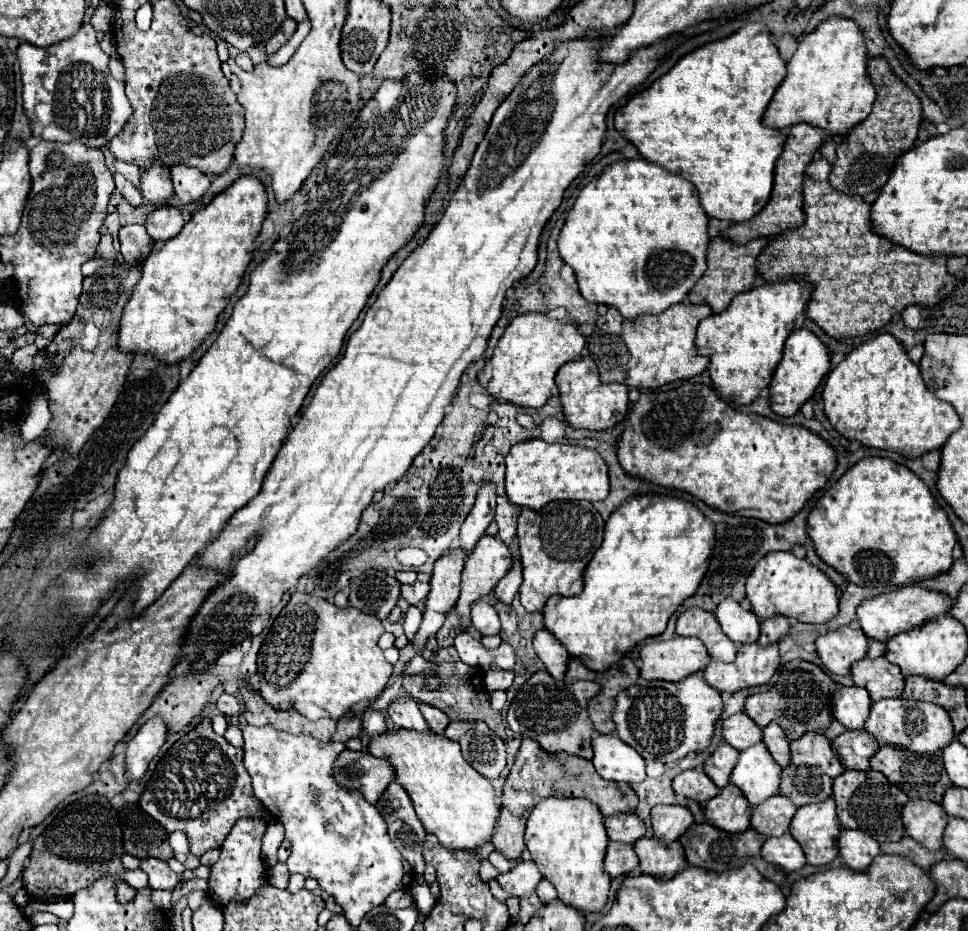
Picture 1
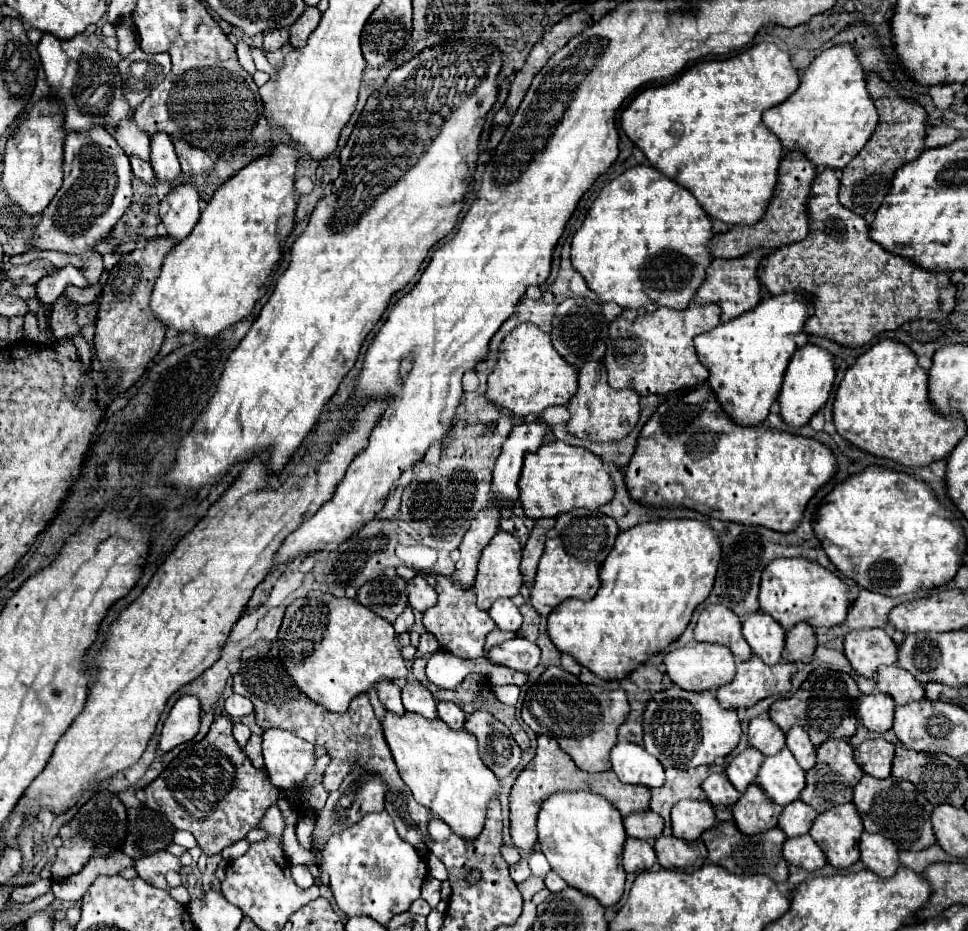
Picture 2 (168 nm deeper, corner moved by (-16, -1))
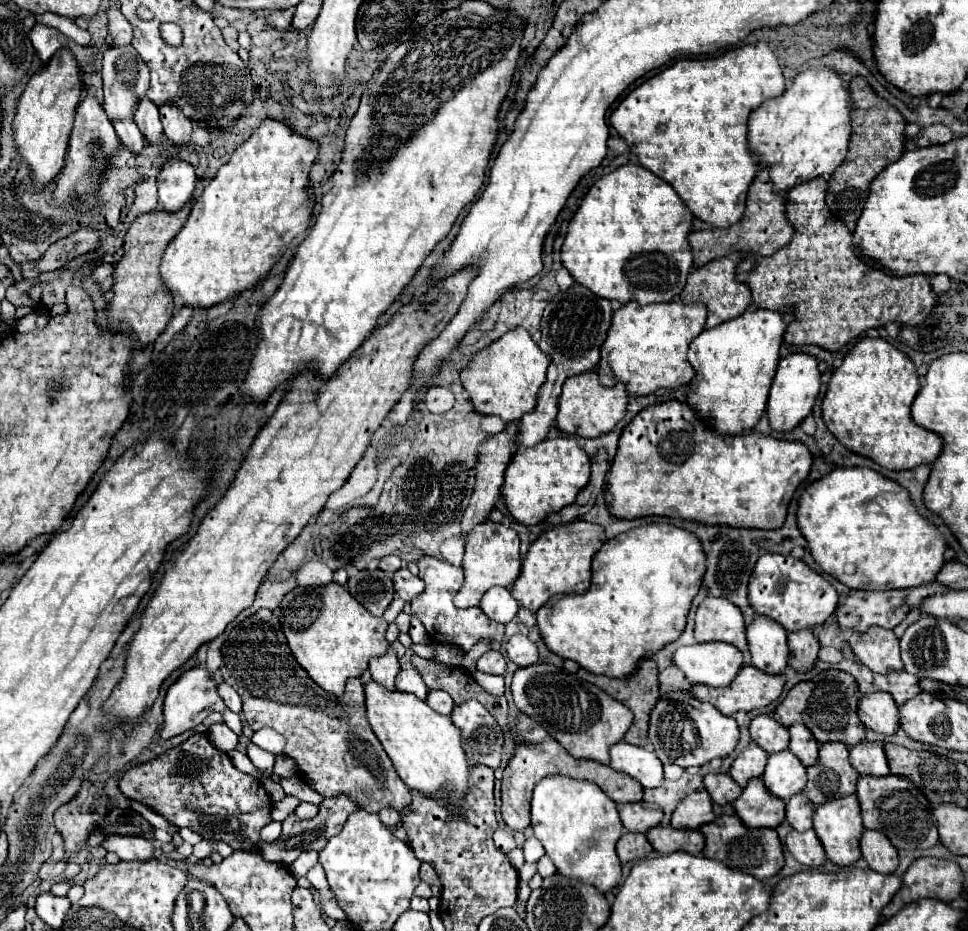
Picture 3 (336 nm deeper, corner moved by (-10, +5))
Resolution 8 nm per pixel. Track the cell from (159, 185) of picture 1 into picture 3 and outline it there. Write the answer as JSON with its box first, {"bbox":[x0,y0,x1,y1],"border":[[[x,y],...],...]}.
{"bbox":[134,97,164,143],"border":[[[140,97],[136,103],[136,113],[134,113],[134,121],[140,127],[142,135],[150,141],[150,143],[158,143],[164,137],[162,131],[162,123],[160,123],[160,115],[158,115],[158,107],[154,103],[150,103],[150,99]]]}

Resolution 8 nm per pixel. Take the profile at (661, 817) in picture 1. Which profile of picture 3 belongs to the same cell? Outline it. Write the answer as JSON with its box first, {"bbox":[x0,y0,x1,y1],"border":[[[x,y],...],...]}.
{"bbox":[672,791,714,829],"border":[[[708,791],[686,795],[672,813],[672,827],[676,829],[700,829],[710,821],[714,821],[714,809]]]}

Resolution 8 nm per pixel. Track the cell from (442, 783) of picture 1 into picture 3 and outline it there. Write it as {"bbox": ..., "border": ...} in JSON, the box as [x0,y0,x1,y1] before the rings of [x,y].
{"bbox":[364,681,468,811],"border":[[[370,681],[364,685],[366,691],[366,715],[372,731],[382,743],[384,751],[392,759],[396,773],[410,787],[428,797],[440,797],[442,785],[450,785],[448,805],[456,811],[468,789],[468,761],[460,745],[460,731],[454,723],[430,709],[422,699],[404,691],[386,691],[382,685]]]}

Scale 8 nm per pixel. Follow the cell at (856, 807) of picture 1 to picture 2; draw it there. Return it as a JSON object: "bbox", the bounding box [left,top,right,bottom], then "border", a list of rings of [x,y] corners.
{"bbox":[852,775,934,851],"border":[[[864,775],[854,787],[852,801],[864,821],[864,829],[868,833],[880,833],[888,837],[900,851],[920,851],[934,843],[930,825],[930,813],[934,805],[928,803],[926,797],[910,781],[902,781],[896,777],[876,779],[872,775]]]}

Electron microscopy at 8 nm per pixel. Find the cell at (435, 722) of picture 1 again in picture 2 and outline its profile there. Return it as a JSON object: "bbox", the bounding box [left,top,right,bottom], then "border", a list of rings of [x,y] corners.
{"bbox":[438,701,466,731],"border":[[[448,701],[438,703],[438,717],[454,731],[460,731],[464,727],[464,719],[466,719],[464,711],[458,705],[448,703]]]}

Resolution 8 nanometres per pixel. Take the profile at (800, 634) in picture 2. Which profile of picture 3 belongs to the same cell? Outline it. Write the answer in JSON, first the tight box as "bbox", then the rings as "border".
{"bbox":[788,629,820,673],"border":[[[804,629],[796,633],[788,633],[788,645],[790,645],[790,657],[792,657],[790,667],[794,667],[798,673],[812,671],[820,651],[820,643],[818,639],[814,639],[812,631]]]}

